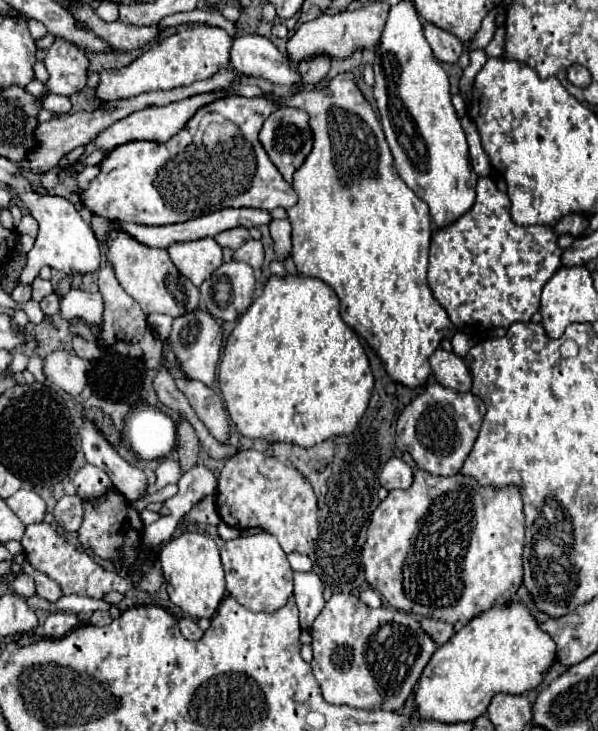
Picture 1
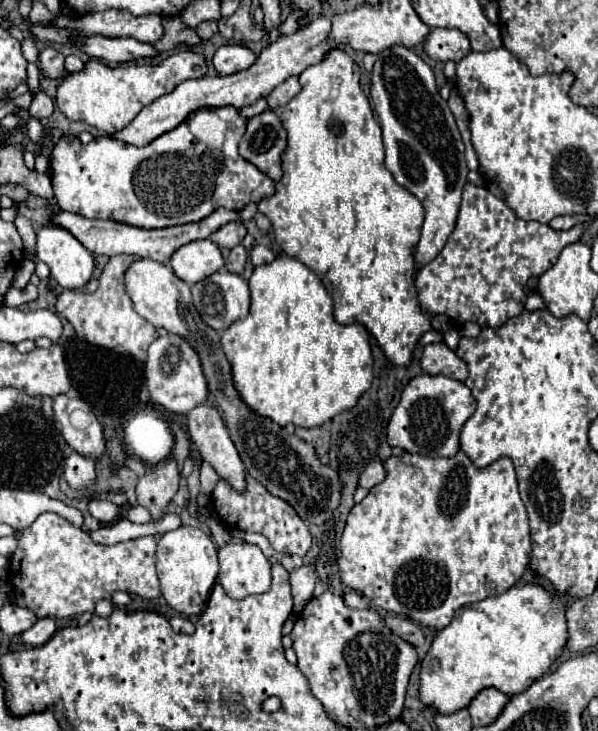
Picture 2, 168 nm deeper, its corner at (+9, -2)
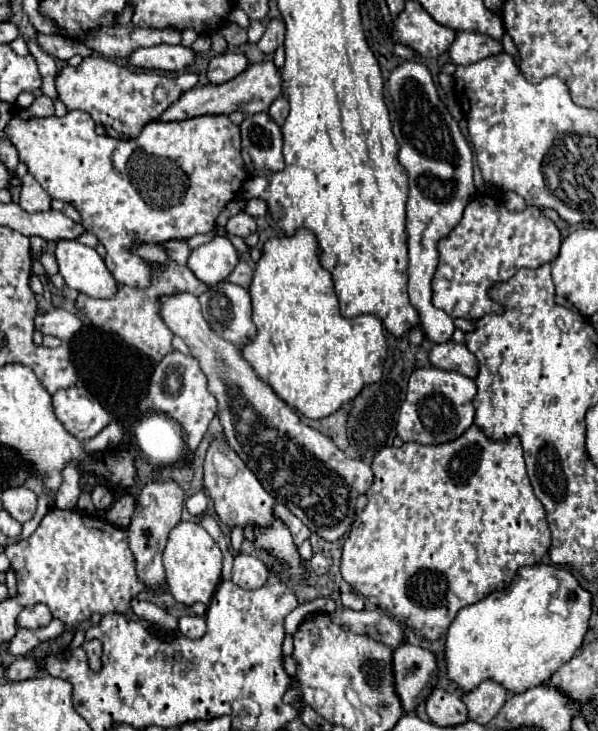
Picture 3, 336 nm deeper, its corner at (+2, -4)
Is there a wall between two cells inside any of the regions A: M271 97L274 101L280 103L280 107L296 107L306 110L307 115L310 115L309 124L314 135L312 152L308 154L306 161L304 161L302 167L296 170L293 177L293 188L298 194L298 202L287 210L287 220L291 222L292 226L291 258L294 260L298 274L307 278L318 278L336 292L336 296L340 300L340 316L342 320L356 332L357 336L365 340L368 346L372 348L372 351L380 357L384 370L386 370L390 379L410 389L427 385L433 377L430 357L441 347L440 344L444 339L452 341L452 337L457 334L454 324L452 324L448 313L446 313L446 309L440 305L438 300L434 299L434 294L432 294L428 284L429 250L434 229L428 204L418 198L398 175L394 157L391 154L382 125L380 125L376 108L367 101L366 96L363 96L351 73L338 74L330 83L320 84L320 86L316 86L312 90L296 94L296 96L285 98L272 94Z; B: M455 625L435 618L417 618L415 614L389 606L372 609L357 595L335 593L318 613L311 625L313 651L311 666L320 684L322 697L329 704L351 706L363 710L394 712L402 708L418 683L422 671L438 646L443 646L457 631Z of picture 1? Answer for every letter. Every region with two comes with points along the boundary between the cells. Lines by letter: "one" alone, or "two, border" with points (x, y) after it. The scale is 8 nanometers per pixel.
A: one
B: two, border (419, 618), (418, 621), (421, 629), (438, 645)

